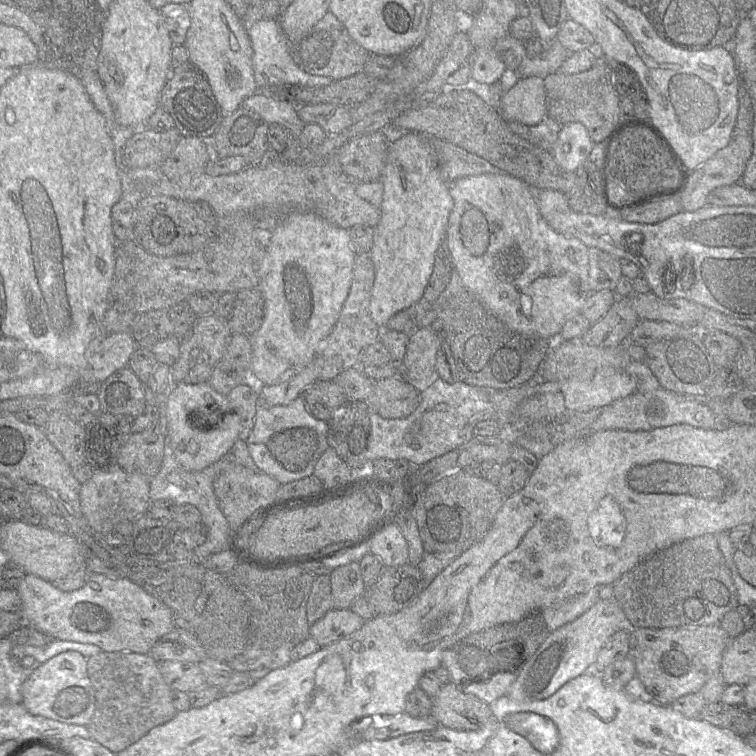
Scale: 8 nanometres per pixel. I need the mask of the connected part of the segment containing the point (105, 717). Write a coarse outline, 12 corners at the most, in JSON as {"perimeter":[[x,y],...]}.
{"perimeter":[[150,654],[88,657],[91,739],[120,753],[178,713]]}

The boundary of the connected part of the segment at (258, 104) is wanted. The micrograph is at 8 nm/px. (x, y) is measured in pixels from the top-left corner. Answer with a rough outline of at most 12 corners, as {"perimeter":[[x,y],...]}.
{"perimeter":[[255,93],[241,107],[298,138],[306,125],[298,105]]}

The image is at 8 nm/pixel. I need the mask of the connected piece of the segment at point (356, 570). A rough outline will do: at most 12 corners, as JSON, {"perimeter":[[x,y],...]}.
{"perimeter":[[359,562],[329,576],[333,608],[347,609],[366,586]]}

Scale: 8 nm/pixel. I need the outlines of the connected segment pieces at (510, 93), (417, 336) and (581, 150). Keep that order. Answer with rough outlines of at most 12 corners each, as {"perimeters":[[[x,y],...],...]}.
{"perimeters":[[[519,78],[496,110],[506,122],[548,116],[543,79]],[[430,327],[410,334],[403,362],[420,392],[439,377],[440,339]],[[578,122],[562,125],[552,155],[576,172],[595,143]]]}

